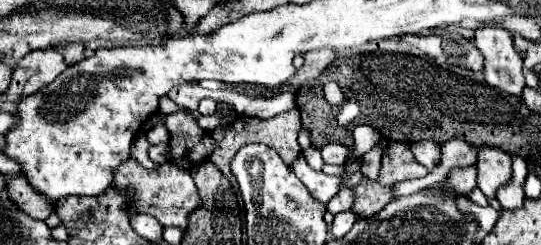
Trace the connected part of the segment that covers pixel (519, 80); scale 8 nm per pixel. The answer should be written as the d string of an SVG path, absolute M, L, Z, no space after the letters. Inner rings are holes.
M502 27L476 29L474 43L484 56L484 81L508 95L520 97L524 83L522 59L514 48L513 37Z

